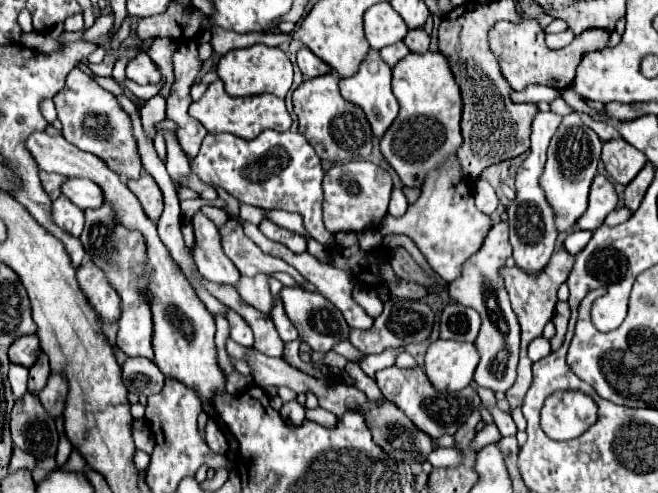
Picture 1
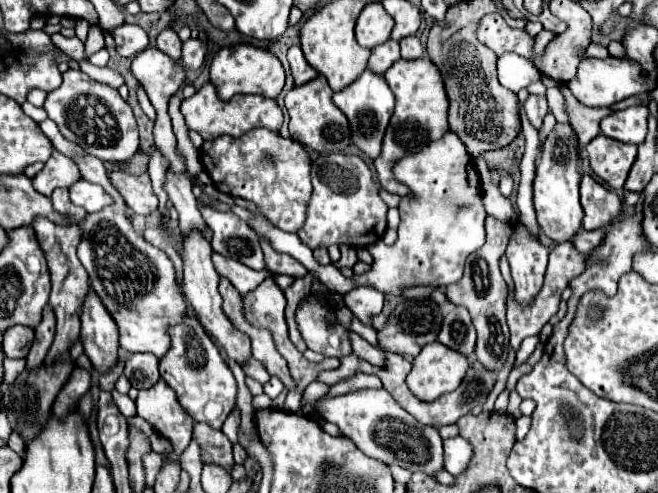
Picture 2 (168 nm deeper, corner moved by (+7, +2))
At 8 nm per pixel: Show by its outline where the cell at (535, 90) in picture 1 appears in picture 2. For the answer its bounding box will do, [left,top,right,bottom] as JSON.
[497,54,541,92]

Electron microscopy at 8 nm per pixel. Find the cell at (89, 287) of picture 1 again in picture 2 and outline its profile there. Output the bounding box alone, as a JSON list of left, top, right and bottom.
[79,288,117,372]

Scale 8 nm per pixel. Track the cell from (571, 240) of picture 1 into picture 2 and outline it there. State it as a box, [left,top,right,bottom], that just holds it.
[571,230,603,254]

